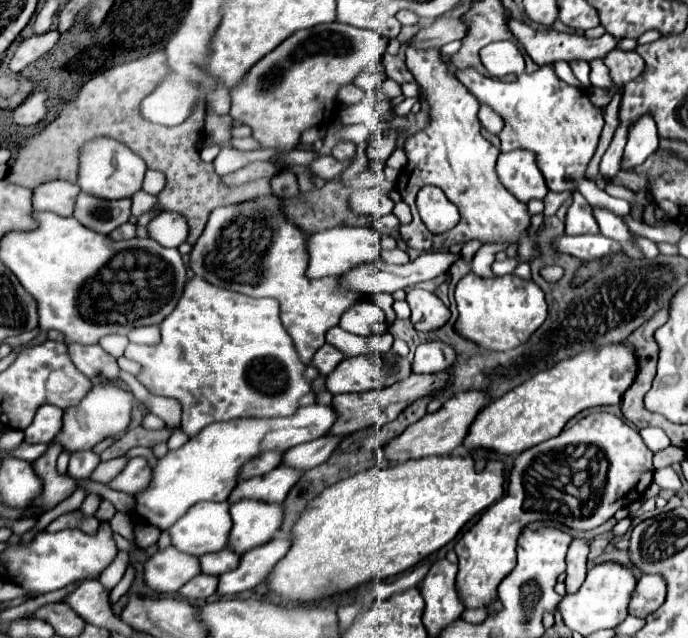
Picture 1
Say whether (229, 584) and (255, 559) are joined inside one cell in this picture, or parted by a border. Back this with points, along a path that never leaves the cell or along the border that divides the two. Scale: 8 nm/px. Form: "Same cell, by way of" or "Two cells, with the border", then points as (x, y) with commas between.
Same cell, by way of (243, 570)

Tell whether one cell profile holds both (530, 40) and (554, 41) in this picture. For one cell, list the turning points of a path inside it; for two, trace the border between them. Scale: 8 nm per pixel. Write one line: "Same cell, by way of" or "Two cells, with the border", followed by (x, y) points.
Same cell, by way of (542, 41)

